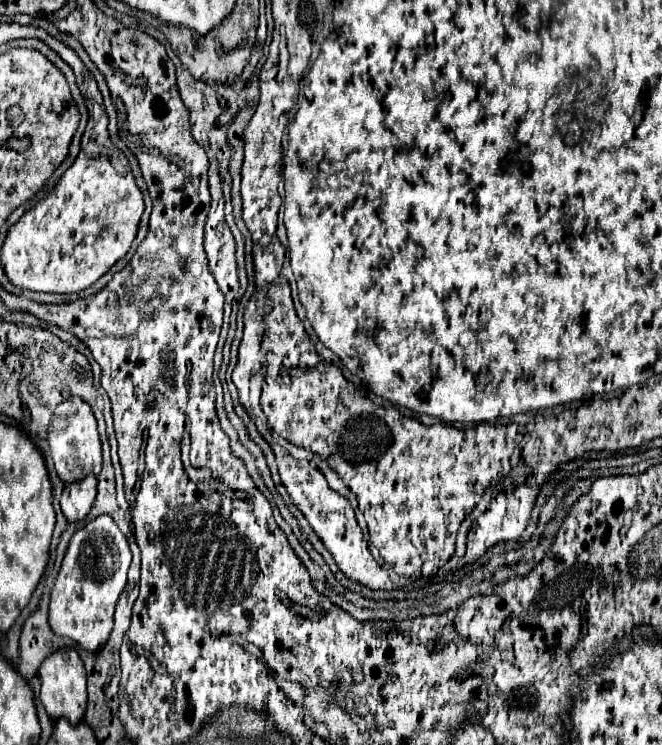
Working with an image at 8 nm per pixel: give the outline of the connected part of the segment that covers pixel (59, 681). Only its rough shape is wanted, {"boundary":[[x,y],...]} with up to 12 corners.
{"boundary":[[78,652],[42,662],[40,702],[52,720],[82,722],[86,670]]}

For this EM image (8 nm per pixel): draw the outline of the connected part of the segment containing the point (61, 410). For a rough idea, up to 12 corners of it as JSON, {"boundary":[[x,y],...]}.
{"boundary":[[82,398],[58,404],[48,426],[62,482],[100,474],[102,444]]}

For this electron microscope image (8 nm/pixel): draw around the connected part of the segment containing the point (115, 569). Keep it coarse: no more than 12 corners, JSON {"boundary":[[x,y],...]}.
{"boundary":[[110,516],[78,530],[50,628],[102,648],[132,562]]}

